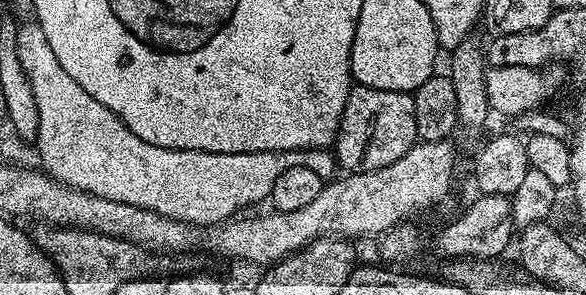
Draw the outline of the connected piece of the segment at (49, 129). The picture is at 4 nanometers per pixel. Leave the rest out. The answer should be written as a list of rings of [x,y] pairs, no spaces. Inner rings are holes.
[[[27,22],[31,23],[23,23],[17,31],[17,56],[36,97],[38,126],[33,147],[39,150],[38,166],[58,183],[121,205],[137,205],[196,228],[210,229],[238,216],[242,207],[251,207],[262,199],[264,202],[281,173],[297,169],[297,165],[313,169],[324,181],[336,178],[335,156],[327,149],[205,153],[165,149],[141,141],[133,129],[105,109],[97,97],[89,97],[65,73],[39,22]]]

